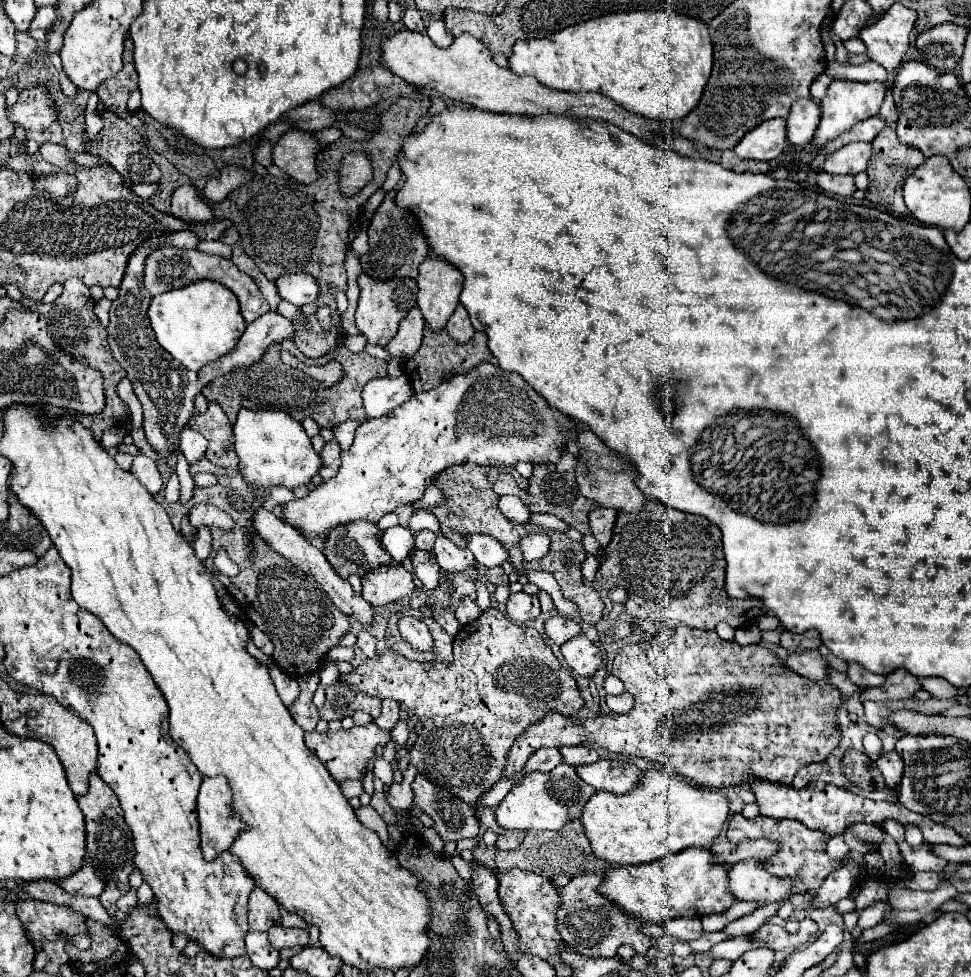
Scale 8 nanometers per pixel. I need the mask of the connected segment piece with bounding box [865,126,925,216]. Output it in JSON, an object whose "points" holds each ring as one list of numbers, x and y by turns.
{"points":[[887,126,883,128,877,138,871,142,873,144,873,154,867,166,867,176,869,176,869,190,865,192,865,198,877,206,883,206,889,214,893,216,909,216,909,210,903,202,903,184,907,180,907,176,911,176,915,172,915,168,919,168,923,164,923,154,915,148,907,148,905,144,897,142,895,136,895,128]]}

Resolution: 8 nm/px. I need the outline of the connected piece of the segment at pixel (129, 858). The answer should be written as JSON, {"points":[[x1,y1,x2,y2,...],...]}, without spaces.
{"points":[[93,774,89,780,89,794,79,796,77,804,85,816,85,828,87,828,83,862,89,864,99,876,99,880,105,882,105,890,99,896,99,900,105,906,105,910,111,914,111,918,117,920,113,916,113,912,117,910,115,902,129,892,129,874,135,870,133,866,135,850,133,850,131,830,123,820,119,800,115,800,115,794,111,792,111,788,107,788,107,784,103,784,103,780,97,774]]}

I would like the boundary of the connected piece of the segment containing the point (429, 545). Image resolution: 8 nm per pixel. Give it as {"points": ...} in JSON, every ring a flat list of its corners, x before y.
{"points":[[421,530,421,532,417,532,415,534,415,548,417,550,427,550,427,552,431,552,433,550,433,544,435,544,435,534,433,532,429,532,429,530]]}

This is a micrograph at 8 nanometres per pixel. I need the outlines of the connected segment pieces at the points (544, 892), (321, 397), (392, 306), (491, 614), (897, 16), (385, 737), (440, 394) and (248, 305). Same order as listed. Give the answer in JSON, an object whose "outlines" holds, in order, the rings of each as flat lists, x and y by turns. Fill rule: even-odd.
{"outlines":[[[511,870,505,874,499,874,499,900,509,916,515,932,517,932,517,950,521,954,533,954,539,958,551,958,557,954,559,944,559,932,555,930,555,908,559,908,559,892,557,888,539,874,523,872,523,870]],[[286,339,283,340,282,343,280,342,271,344,271,346,267,348,267,352,265,352,265,354,261,356,261,360,257,360,255,364,251,364,251,366,243,366,243,368,235,368,233,372,229,372,229,374,225,374,225,376,217,378,215,382,209,382,209,384,207,384,205,388,203,388,203,396,207,398,207,402,217,402,217,404,219,404,219,406,223,408,223,412,227,414,227,418,229,418,229,422,231,422,231,424,235,424,235,418,237,418,237,412,239,412,241,408,249,408,249,410,281,410,281,412,287,412,289,416,293,416,293,418,295,418,295,420,299,420,299,422,301,422,303,418,307,418,307,416,309,416,309,418,313,418,313,420,315,420,315,422,317,422,317,424,319,424,321,428,335,428,337,424,341,424,341,422,345,422,345,420,365,420,365,416,363,416,363,402,361,402,361,390,363,390,363,386,365,386,365,384,367,384,367,382,369,382,371,378,379,378,379,376,385,376,385,374,387,374,387,362,385,362,385,360,377,360,377,358,369,356,367,352,359,352,359,354,355,354,355,352,347,350,345,346,341,346,341,348,339,348,335,354,326,354,325,356,322,356,320,358,327,358,327,362,317,362,317,358,312,359,305,357,295,346,292,339],[283,350,291,352,293,355,297,357,299,361,311,366,321,366,322,364,328,363,330,361,337,361,339,362,339,364,343,364,343,370,345,370,345,376,343,376,343,380,341,380,341,382,339,382,337,386,333,386,333,388,325,388,325,386,321,386,319,382,315,382,313,378,309,378,307,374,303,374,301,370,297,370,297,368,291,368,291,366,285,366,285,364,281,362,281,356,279,356,279,352]],[[361,274,359,288,361,288,361,294,359,294,359,306,355,312,357,328,367,338,369,344,385,346,397,334,399,322,407,316,409,308,415,306,415,280,381,282,381,280,371,280]],[[497,608,485,610,477,620,469,622,459,630,453,640,455,662,451,666,439,662,413,662,395,652,377,656,357,666,351,674,341,674,339,680,355,692,369,694,373,698,397,700,410,717,415,716,422,723,419,744,411,748,411,764,419,768,419,774,427,776,435,786,447,788,467,804,475,804,477,798,499,782,501,772,507,764,507,752,513,740,531,724,539,722,549,710,563,716,577,716,579,712,579,688,567,668,559,664,551,646,533,628,513,624]],[[893,4,883,12,875,24,861,30,859,38,867,48,869,60,881,64,887,72,895,70,909,48,909,36,913,32,915,12,903,4]],[[375,722,367,724,367,726,353,726,349,730,337,730,337,732,323,732,319,734,317,730,305,734,305,744,307,748,327,766,329,774,333,776,333,780,341,782,341,780,363,780,367,770,371,768,371,760,375,756,375,748,377,746,387,746,391,734,381,730]],[[483,362,473,368,467,376,455,376,429,392,413,394,405,404,391,410,381,418,367,418,359,424,355,442,347,452,341,452,341,468,335,478,319,484,307,498,293,500,285,504,283,518,293,524,293,528,325,538,325,534,339,526,355,520,379,522,387,512,393,512,401,504,411,504,423,496,423,486,437,472,463,462,475,462,483,466,507,468,517,462,531,464,557,464,561,452,567,448,569,440,577,440,579,432,585,430,583,424,575,424,563,412,551,408,543,396,539,396,519,374,505,372,493,362]],[[161,246,157,250,153,250,147,258,145,258,145,270,143,270,143,286,149,290,151,296,167,292,167,290,175,290,175,288,183,288,191,282,197,280,213,280,219,284,225,284,239,300,241,304,241,314,245,318,245,322,253,322,255,318,259,318,261,314,265,314,269,310,267,300,263,298,263,294,259,292,259,288,255,286,255,282,239,272,235,268,235,264,229,258,219,258,219,256,209,256,203,254,195,248,175,248,175,246]]]}

